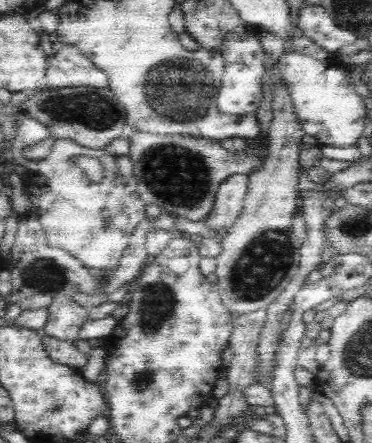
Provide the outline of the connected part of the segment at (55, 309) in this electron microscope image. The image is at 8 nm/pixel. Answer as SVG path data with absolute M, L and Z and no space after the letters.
M54 298L48 306L48 322L44 326L46 336L58 342L76 344L80 340L82 326L90 320L90 310L82 308L74 300L68 298Z

